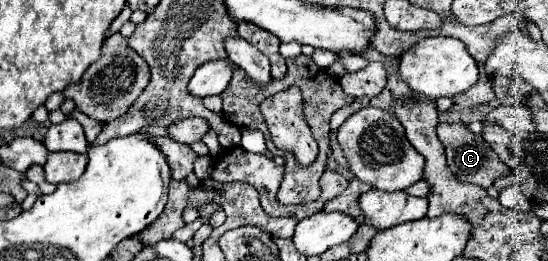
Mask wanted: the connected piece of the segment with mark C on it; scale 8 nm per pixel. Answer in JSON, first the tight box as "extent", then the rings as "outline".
{"extent":[436,124,510,188],"outline":[[[438,124],[436,134],[440,142],[446,148],[446,160],[448,168],[454,176],[458,176],[464,182],[478,184],[482,188],[490,188],[496,178],[506,176],[510,170],[498,160],[498,156],[492,152],[492,148],[486,144],[486,140],[480,134],[474,134],[466,124]]]}

